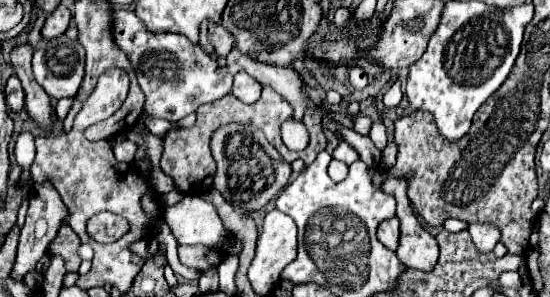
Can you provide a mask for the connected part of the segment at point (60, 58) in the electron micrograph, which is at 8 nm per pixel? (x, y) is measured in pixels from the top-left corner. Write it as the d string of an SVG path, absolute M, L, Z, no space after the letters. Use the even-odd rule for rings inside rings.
M66 35L50 41L42 39L32 67L36 81L50 97L72 97L78 93L84 77L84 47Z

